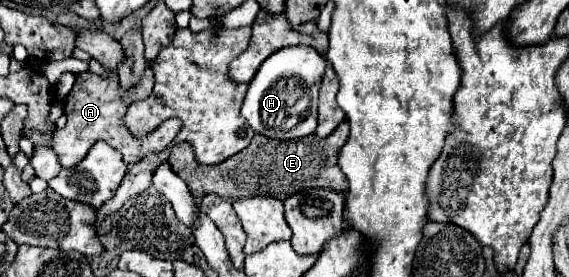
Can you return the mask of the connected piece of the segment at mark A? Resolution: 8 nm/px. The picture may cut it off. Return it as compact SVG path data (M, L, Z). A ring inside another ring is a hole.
M147 68L145 74L141 76L141 82L137 86L131 86L129 90L121 88L115 70L107 70L107 78L93 74L93 72L79 74L73 90L69 92L69 96L65 100L67 124L65 124L65 128L57 128L55 138L53 138L53 146L51 146L55 150L61 166L71 168L71 166L79 164L97 140L103 140L111 148L119 150L123 154L123 162L127 166L133 166L135 162L139 162L141 158L145 158L151 152L161 152L181 130L179 118L167 120L157 130L143 134L143 136L129 134L129 130L125 130L125 124L123 124L123 118L125 118L129 104L135 102L135 100L143 100L145 96L151 94L151 90L153 90L153 70L151 68Z

